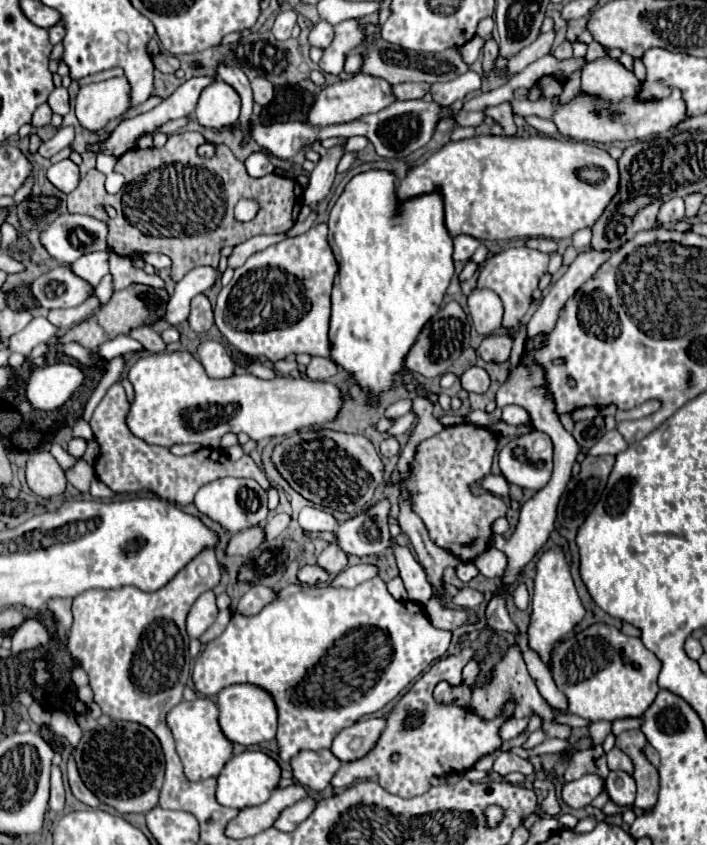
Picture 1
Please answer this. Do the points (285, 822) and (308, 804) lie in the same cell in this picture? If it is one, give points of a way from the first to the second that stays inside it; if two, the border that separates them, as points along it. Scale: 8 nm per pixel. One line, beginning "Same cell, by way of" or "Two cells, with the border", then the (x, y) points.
Same cell, by way of (284, 820)

